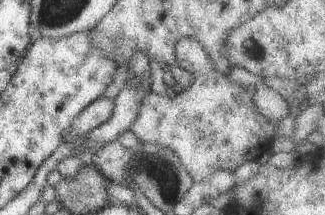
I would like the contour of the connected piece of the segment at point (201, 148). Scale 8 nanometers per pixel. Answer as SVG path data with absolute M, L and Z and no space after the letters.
M193 38L180 39L176 43L176 58L182 67L194 75L194 82L187 88L178 89L173 98L169 98L165 93L151 92L142 99L137 119L129 129L141 143L151 142L171 148L192 175L194 183L208 180L218 170L234 173L239 165L258 159L265 150L270 149L279 120L265 117L257 109L254 97L247 92L245 86L231 82L225 73L217 71L201 43Z

